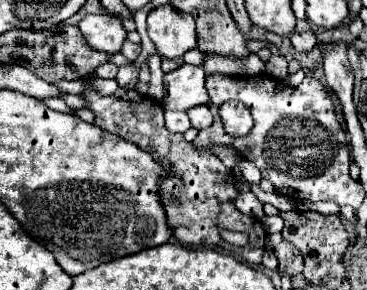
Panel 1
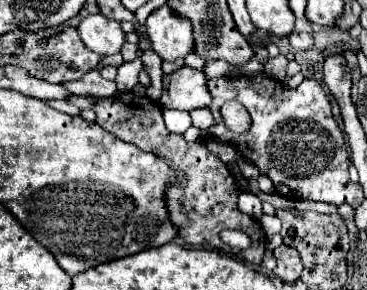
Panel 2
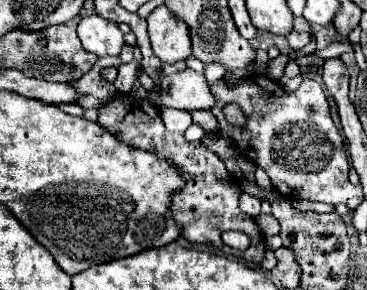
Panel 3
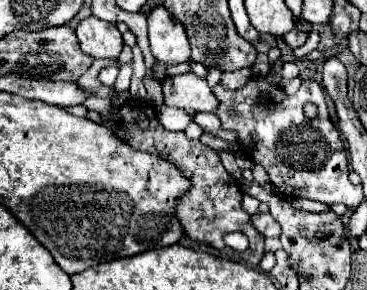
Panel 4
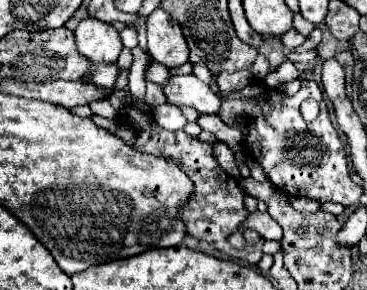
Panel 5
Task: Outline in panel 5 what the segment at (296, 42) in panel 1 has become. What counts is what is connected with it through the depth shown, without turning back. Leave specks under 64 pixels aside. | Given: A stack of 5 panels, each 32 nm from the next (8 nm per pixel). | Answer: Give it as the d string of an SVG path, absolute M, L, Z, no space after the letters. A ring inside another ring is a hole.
M292 28L292 30L288 30L288 32L280 38L280 42L282 42L288 50L294 50L294 48L298 48L298 46L304 42L304 36L298 34L298 32Z

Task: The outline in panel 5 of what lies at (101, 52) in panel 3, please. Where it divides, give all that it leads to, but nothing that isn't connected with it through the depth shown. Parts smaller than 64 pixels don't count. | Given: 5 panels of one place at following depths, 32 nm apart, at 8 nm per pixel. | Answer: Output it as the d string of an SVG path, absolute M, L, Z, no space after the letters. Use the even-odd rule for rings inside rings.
M84 18L76 32L76 48L92 64L114 64L122 52L118 30L94 18Z

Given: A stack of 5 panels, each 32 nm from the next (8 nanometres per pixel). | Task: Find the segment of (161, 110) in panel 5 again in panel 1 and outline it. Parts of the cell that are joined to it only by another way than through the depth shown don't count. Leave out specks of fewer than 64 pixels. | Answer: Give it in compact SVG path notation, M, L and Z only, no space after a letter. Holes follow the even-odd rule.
M168 110L168 112L164 112L164 120L166 120L166 128L168 128L170 132L180 132L180 134L184 134L184 132L192 126L186 112Z

